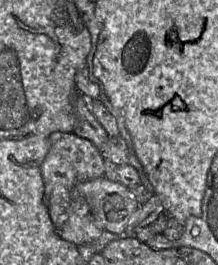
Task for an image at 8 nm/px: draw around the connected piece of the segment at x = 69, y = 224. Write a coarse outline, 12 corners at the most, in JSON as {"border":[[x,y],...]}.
{"border":[[73,132],[52,133],[41,164],[44,203],[60,238],[101,236],[77,184],[104,158]]}

